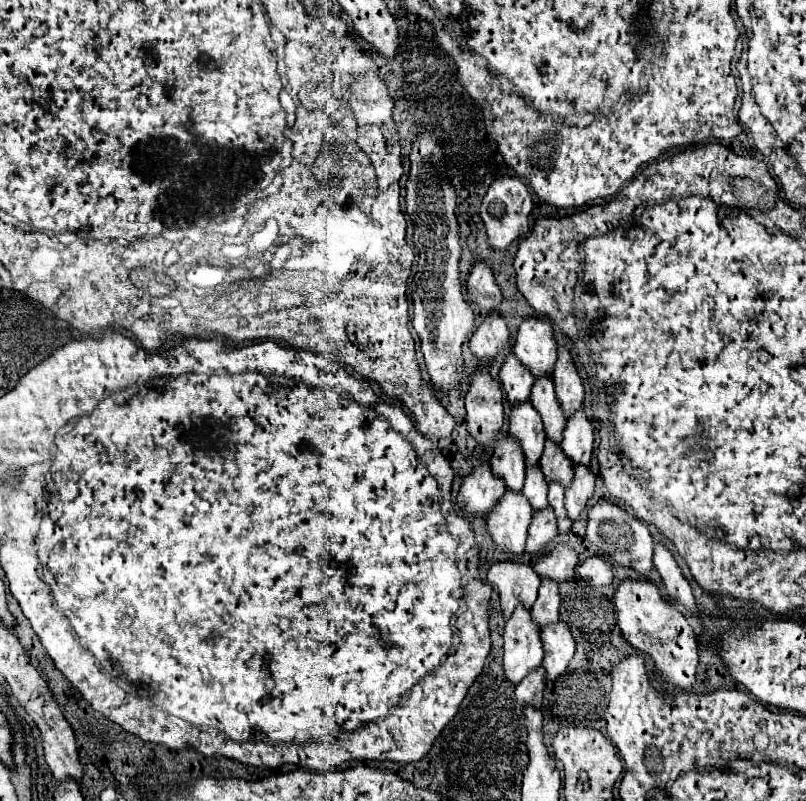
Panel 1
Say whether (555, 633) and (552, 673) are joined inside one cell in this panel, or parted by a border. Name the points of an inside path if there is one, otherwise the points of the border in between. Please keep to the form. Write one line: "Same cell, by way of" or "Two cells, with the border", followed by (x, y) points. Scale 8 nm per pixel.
Same cell, by way of (563, 653)

